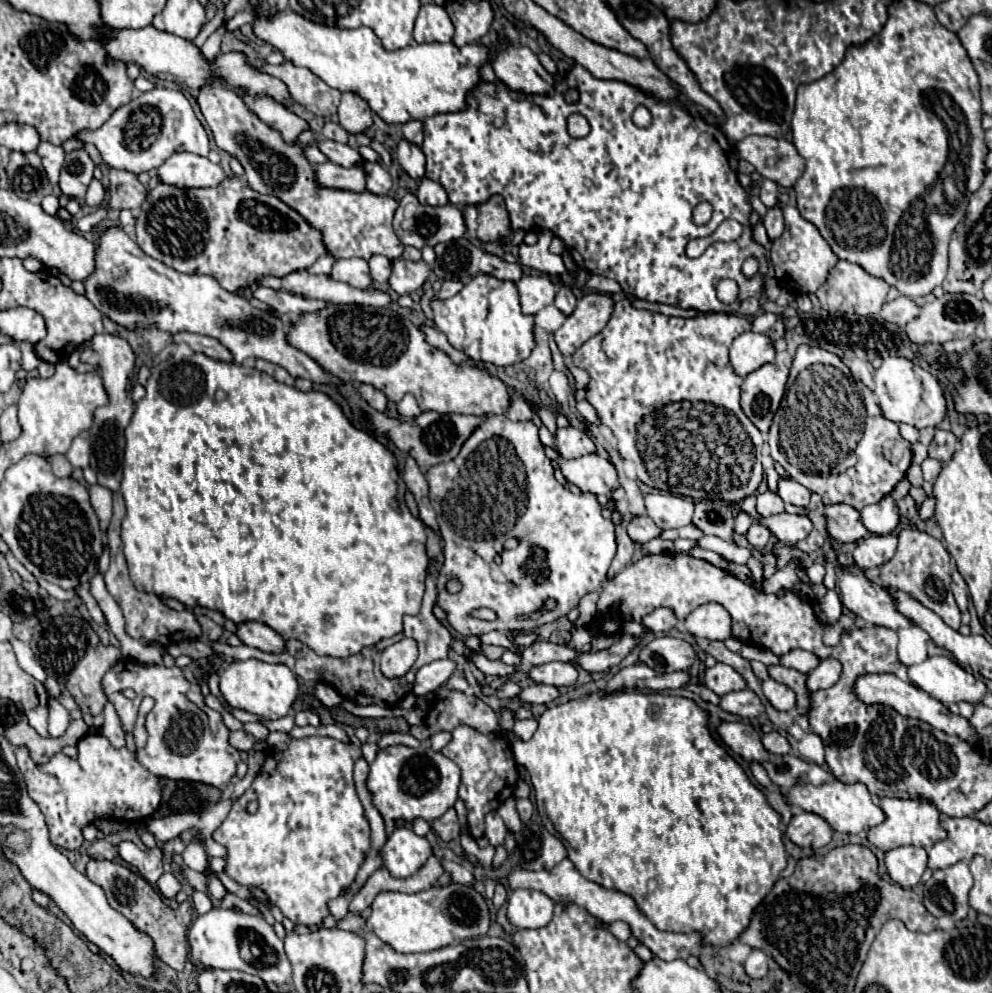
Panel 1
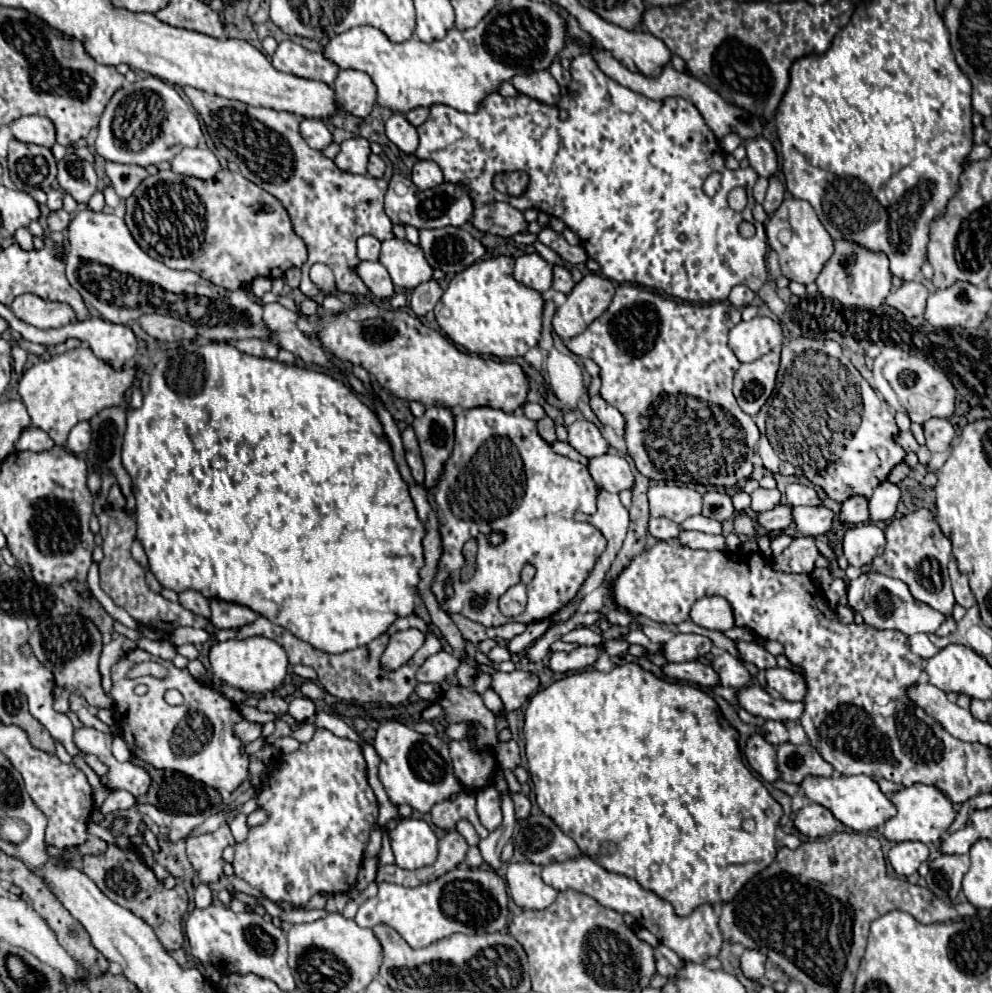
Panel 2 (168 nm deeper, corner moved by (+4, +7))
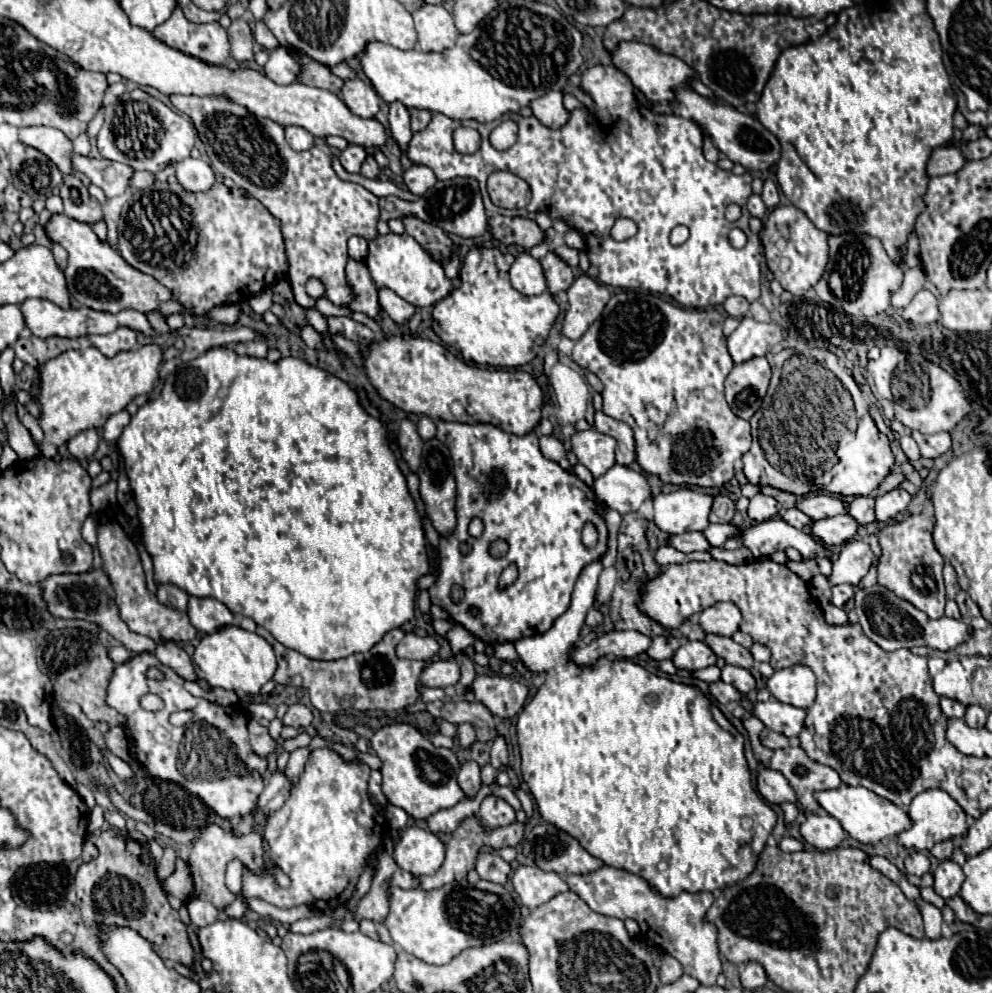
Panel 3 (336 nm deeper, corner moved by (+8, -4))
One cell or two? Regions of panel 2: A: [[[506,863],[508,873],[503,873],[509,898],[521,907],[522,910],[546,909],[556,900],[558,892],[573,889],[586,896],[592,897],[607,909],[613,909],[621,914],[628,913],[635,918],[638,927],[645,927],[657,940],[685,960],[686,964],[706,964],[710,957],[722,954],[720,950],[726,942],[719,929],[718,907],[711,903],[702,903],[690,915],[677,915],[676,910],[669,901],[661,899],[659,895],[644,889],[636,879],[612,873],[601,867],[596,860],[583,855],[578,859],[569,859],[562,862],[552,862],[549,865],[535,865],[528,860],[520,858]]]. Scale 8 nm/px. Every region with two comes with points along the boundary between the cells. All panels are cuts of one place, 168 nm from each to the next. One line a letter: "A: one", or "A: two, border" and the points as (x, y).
A: two, border (543, 866), (540, 871), (541, 878), (558, 891)

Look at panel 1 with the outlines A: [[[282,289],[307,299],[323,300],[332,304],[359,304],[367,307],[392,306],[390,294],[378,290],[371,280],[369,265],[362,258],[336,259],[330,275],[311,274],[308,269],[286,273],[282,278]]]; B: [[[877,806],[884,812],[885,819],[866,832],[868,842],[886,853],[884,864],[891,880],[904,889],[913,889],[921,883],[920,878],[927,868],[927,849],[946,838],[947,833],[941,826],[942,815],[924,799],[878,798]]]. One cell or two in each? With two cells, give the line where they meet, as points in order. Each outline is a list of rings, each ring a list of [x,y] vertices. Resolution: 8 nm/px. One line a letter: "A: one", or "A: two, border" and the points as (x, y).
A: two, border (328, 275), (350, 283), (355, 287), (373, 286)
B: two, border (926, 849), (907, 844), (893, 847), (885, 852)

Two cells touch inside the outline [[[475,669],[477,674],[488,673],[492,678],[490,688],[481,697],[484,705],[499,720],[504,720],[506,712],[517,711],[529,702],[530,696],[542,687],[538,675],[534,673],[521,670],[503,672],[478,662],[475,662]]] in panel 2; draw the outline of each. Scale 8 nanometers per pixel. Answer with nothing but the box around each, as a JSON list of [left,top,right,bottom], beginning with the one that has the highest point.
[[475,662,542,712],[481,688,506,720]]

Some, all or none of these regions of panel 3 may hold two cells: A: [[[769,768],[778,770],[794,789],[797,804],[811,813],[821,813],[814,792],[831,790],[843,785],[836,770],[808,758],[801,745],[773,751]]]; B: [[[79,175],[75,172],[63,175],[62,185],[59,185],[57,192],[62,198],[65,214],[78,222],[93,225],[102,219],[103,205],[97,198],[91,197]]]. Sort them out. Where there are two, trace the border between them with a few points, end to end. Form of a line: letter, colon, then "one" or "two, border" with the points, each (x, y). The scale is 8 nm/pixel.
A: one
B: one

